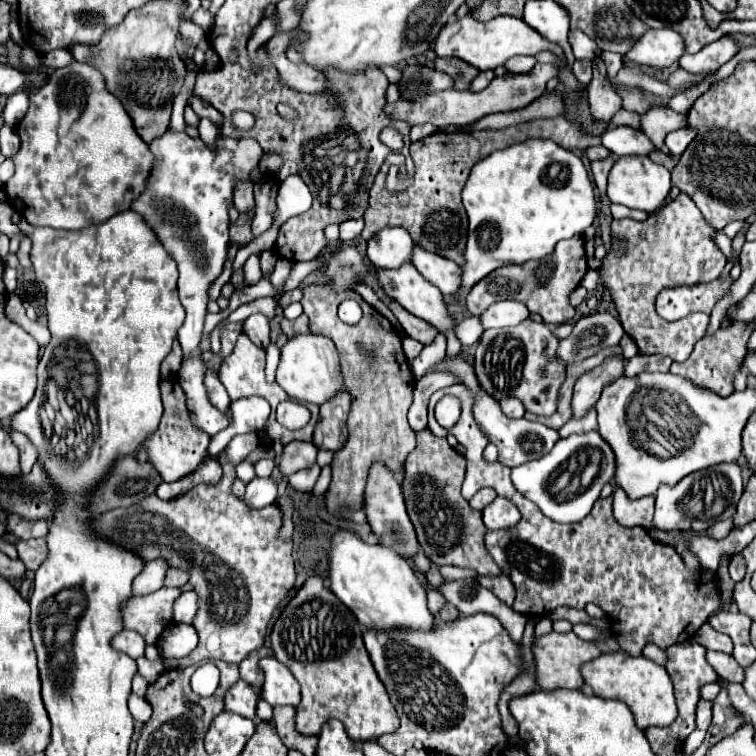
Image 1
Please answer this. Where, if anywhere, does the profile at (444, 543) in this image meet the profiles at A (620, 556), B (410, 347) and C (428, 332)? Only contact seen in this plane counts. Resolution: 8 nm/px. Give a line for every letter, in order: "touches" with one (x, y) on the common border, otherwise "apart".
A: touches (463, 479)
B: apart
C: apart

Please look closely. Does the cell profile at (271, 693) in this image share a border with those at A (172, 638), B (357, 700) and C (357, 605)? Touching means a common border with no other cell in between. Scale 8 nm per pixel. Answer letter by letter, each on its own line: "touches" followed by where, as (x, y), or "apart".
A: apart
B: touches (292, 675)
C: apart

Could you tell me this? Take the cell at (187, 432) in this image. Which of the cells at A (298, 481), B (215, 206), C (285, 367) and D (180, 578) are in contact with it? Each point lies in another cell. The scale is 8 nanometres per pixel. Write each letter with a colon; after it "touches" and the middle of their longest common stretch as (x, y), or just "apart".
A: apart
B: touches (196, 428)
C: apart
D: apart

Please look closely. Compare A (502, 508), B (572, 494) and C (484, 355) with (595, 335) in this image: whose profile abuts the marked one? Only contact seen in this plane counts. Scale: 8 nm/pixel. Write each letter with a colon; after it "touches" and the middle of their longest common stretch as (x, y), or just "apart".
A: apart
B: apart
C: touches (556, 356)

